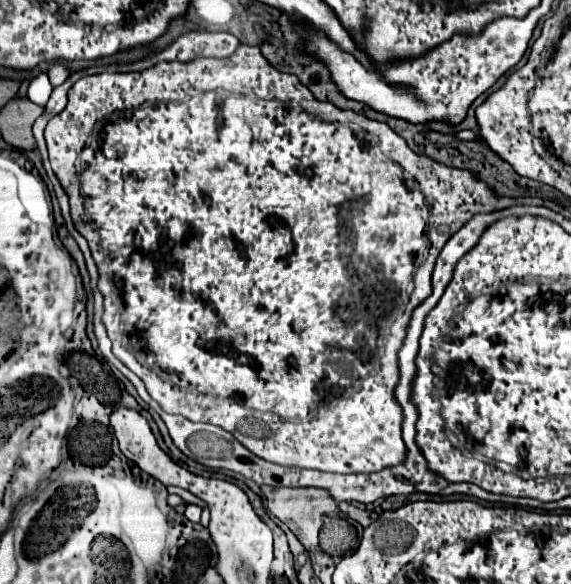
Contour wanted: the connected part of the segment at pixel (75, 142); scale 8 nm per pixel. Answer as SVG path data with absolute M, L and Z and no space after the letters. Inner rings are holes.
M250 45L238 47L230 59L194 59L190 63L172 61L158 63L138 73L100 73L82 77L70 89L66 109L46 125L44 137L48 143L52 171L70 197L74 227L90 243L92 257L98 265L98 289L104 295L106 307L102 321L112 341L112 353L144 381L150 397L166 413L182 415L190 421L220 425L254 455L286 467L334 473L376 473L406 461L408 449L402 441L404 413L394 397L400 371L396 359L386 359L386 341L392 329L392 313L396 319L396 311L400 311L402 305L406 309L412 303L414 309L418 303L430 297L434 263L446 241L474 215L510 207L510 199L494 199L490 189L484 183L478 183L470 171L452 169L434 163L430 157L416 155L386 123L372 121L354 111L338 109L330 101L318 101L296 75L278 71L268 63L258 47ZM316 113L334 113L334 121L324 121Z

